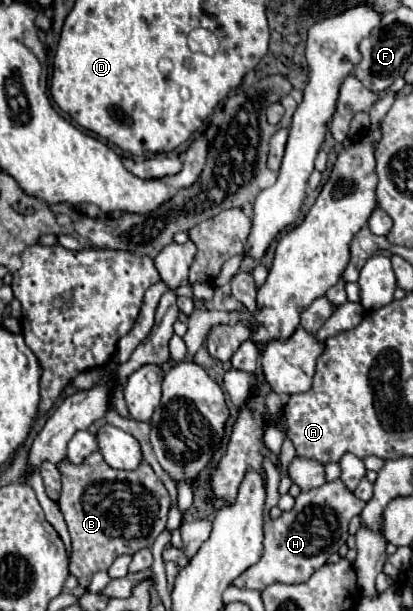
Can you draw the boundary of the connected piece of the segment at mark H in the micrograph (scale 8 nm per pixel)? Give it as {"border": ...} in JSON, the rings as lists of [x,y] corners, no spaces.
{"border":[[[332,481],[318,489],[300,493],[296,497],[296,505],[292,511],[282,513],[278,519],[268,519],[264,525],[264,553],[258,563],[246,569],[236,581],[236,587],[242,589],[258,589],[262,591],[266,585],[278,583],[306,583],[310,575],[320,569],[332,553],[338,553],[340,545],[346,543],[348,523],[352,517],[360,515],[366,503],[354,497],[344,483]]]}

